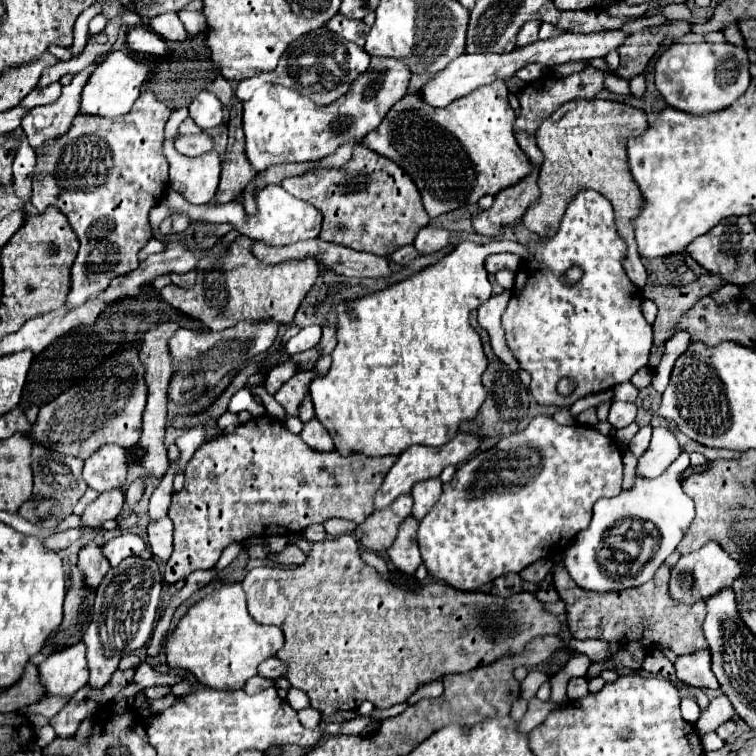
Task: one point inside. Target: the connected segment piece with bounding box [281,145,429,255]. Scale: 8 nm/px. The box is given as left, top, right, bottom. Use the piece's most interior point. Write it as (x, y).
(370, 204)

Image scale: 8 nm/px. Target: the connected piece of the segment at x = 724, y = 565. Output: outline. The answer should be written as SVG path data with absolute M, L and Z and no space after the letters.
M707 541L707 545L703 545L701 549L683 555L679 563L671 569L671 583L669 583L671 597L675 597L675 601L689 605L709 595L715 595L725 587L731 587L733 579L737 579L739 575L741 575L739 563L717 541Z

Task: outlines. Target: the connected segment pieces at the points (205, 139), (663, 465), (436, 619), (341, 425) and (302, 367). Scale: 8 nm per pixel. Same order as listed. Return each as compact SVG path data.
M197 133L197 135L179 135L175 139L175 149L181 155L187 157L197 157L213 149L213 139L207 133Z
M655 427L649 449L639 457L639 473L643 477L661 475L681 453L675 435L667 427Z
M341 535L341 537L333 537L333 539L323 539L319 543L313 543L313 551L311 555L305 559L303 565L295 565L289 569L283 567L255 567L251 569L242 581L242 587L245 589L247 605L249 605L249 615L253 619L257 619L263 625L277 625L283 629L285 633L285 647L279 651L279 655L275 655L279 661L283 661L287 665L285 671L285 679L291 683L291 687L303 689L309 699L311 699L311 707L315 707L317 711L321 711L323 715L337 715L339 711L357 711L359 705L363 701L371 701L375 707L387 709L395 703L403 703L407 701L409 695L413 695L417 691L417 687L437 681L449 673L463 673L463 671L471 671L475 667L487 665L487 663L495 663L507 655L519 655L525 645L529 641L533 641L535 637L543 637L543 635L557 635L561 637L561 621L557 615L549 613L545 609L545 605L529 591L521 591L515 593L511 597L497 597L491 593L473 593L473 591L459 591L453 589L451 585L445 583L427 583L423 585L419 591L411 591L405 589L393 581L387 581L381 577L381 573L375 567L369 567L367 563L361 561L359 557L359 547L353 535Z
M493 240L485 245L459 241L443 259L411 277L377 293L337 305L337 347L331 353L327 375L311 381L311 399L315 417L329 429L335 449L341 455L401 455L415 443L441 447L453 439L463 419L477 415L487 395L481 385L487 359L481 337L469 323L469 313L491 297L489 273L485 269L485 259L491 253L513 253L522 260L531 257L524 245L514 241Z
M313 347L313 349L303 351L303 353L297 353L297 355L289 357L289 359L291 359L293 363L297 363L299 371L307 371L307 369L311 369L311 367L313 367L313 363L317 363L319 353L317 353L317 351L315 351L315 347Z

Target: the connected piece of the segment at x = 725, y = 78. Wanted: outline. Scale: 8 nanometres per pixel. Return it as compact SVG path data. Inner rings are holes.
M673 43L655 65L655 85L667 105L693 115L725 109L747 91L749 81L747 49L731 43Z

